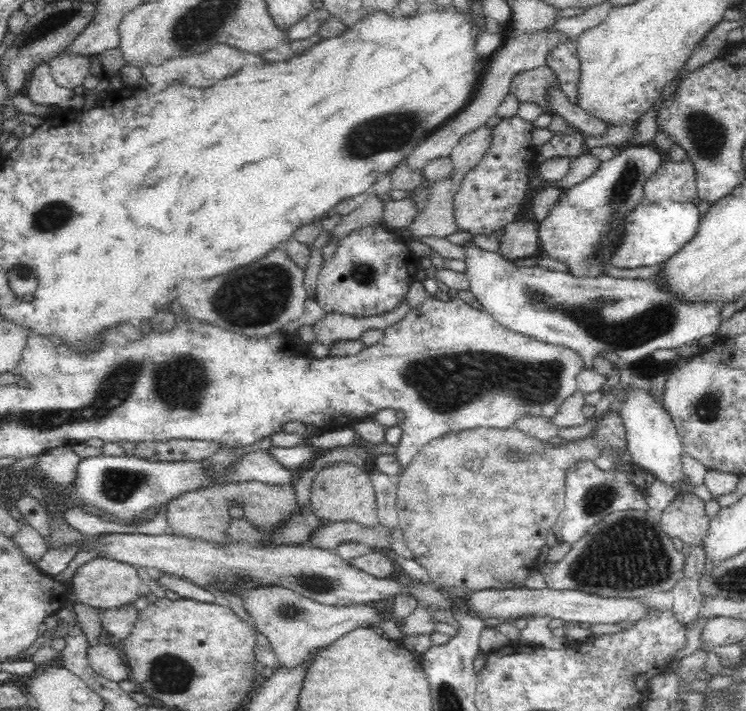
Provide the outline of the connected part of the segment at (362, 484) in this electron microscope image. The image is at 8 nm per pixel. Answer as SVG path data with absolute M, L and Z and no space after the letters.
M331 462L313 478L310 489L310 500L317 514L327 516L336 522L355 520L368 526L379 522L377 494L369 475L354 462Z

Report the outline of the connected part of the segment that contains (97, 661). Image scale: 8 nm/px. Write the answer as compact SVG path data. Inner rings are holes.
M109 643L102 646L94 646L87 650L91 668L103 678L119 683L130 679L131 670L124 659L122 650Z

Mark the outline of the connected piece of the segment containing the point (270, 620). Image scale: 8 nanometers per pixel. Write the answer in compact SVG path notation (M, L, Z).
M266 587L249 592L242 597L242 607L252 620L255 631L270 642L277 662L286 668L293 668L314 650L332 645L346 634L368 625L383 610L367 604L338 608L323 606L280 587Z

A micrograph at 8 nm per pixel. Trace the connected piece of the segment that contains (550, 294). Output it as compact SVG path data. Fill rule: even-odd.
M473 238L462 242L460 249L467 267L465 274L468 276L469 288L483 308L506 328L535 336L538 340L573 346L581 352L586 369L592 368L592 360L599 351L615 351L623 364L627 365L651 357L655 350L674 349L697 341L706 342L715 335L721 323L722 305L726 302L723 296L685 296L662 272L651 278L613 278L603 274L578 276L569 271L514 264L497 252L476 246Z

